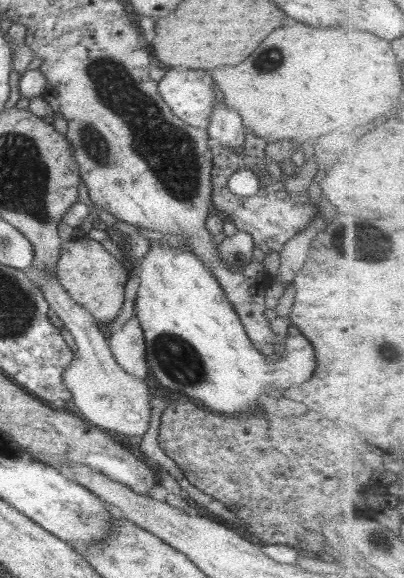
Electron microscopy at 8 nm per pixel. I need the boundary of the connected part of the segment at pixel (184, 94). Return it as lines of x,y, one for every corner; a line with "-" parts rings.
167,67
164,75
158,81
157,92
179,120
182,120
186,125
206,130
209,115
216,104
213,93
214,86
214,79
211,78
209,71
201,69
175,70

